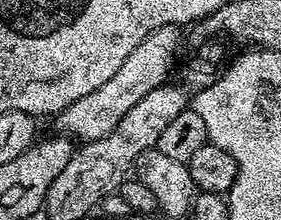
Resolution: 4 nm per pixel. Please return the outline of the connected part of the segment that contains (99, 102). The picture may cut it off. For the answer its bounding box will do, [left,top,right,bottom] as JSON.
[54,26,180,143]

